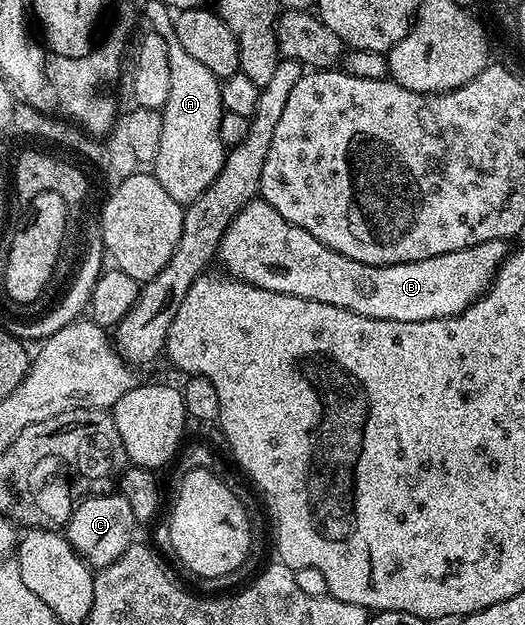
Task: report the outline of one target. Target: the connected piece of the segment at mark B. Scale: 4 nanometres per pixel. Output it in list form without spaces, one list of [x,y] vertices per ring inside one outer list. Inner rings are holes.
[[[263,200],[246,202],[232,218],[225,231],[221,233],[221,242],[217,245],[216,257],[225,265],[224,273],[228,277],[246,282],[260,290],[270,290],[280,294],[290,294],[306,298],[312,302],[322,302],[332,306],[341,306],[356,314],[368,318],[387,318],[389,320],[431,320],[449,318],[453,314],[462,314],[470,304],[476,302],[493,284],[493,277],[501,269],[501,263],[507,257],[506,243],[500,238],[479,242],[443,256],[435,256],[418,262],[404,262],[394,266],[372,266],[359,260],[351,260],[331,248],[327,248],[311,232],[283,220],[271,204]]]

